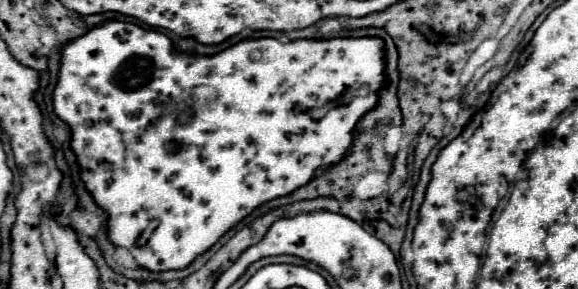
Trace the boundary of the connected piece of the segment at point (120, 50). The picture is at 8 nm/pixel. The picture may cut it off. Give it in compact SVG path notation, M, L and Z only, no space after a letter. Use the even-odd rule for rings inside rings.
M107 21L107 25L99 25L99 29L91 29L87 37L79 37L79 41L71 41L67 49L61 53L61 71L59 83L53 93L55 113L67 121L73 129L71 147L81 163L81 177L95 197L97 205L109 213L109 239L117 247L127 247L135 261L141 267L151 271L167 271L167 269L185 269L197 255L205 253L225 231L237 225L245 215L257 209L261 203L271 201L275 197L283 197L295 191L299 185L305 185L315 177L319 167L331 165L331 161L339 161L343 153L347 153L347 145L351 143L351 129L359 121L359 117L373 107L371 89L379 89L385 85L383 77L383 41L375 37L361 37L361 39L295 39L289 43L281 43L277 39L251 39L241 41L213 57L199 57L199 55L178 52L168 37L153 29L141 29L135 23L121 23L121 21ZM367 87L365 97L353 97L351 103L335 105L335 115L327 113L321 119L313 119L309 109L323 107L331 101L341 101L347 89Z

